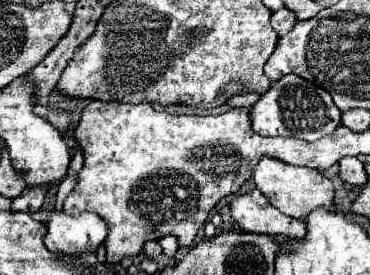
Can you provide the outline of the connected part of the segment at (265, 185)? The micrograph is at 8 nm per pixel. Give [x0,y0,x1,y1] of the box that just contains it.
[252,157,334,219]

